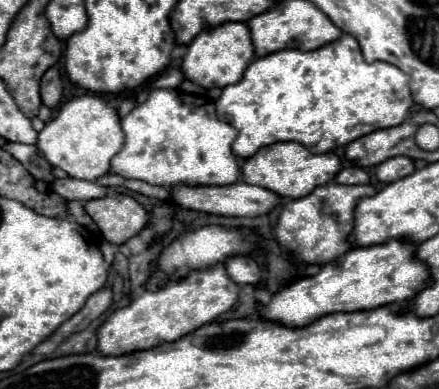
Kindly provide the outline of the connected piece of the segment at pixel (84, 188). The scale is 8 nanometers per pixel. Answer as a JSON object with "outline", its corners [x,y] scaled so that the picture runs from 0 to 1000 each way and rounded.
{"outline":[[[125,463],[116,473],[116,483],[139,499],[153,514],[180,514],[180,519],[203,519],[216,509],[235,509],[244,499],[239,478],[226,478],[216,468],[198,468],[198,463]]]}

